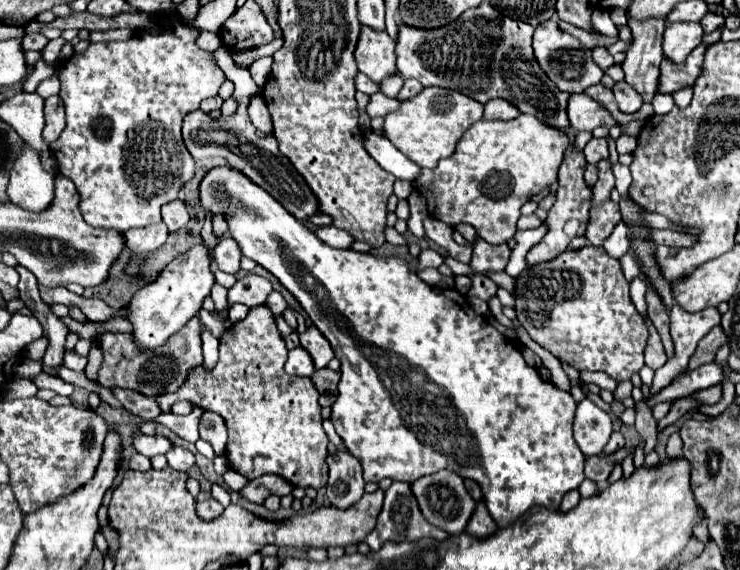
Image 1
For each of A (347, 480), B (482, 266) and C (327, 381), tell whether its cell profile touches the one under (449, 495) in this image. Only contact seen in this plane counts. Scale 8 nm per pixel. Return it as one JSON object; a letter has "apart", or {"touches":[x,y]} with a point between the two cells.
{"A":"apart","B":"apart","C":"apart"}

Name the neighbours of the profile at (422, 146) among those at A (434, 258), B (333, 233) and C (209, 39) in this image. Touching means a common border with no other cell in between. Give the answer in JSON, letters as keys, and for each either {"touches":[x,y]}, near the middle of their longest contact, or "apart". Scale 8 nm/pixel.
{"A":"apart","B":"apart","C":"apart"}

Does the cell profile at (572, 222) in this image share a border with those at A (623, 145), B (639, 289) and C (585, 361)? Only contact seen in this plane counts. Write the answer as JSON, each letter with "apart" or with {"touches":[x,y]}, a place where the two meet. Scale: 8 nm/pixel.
{"A":"apart","B":"apart","C":{"touches":[549,260]}}

